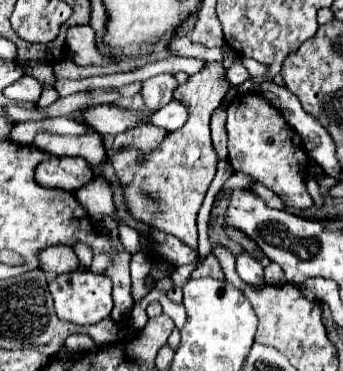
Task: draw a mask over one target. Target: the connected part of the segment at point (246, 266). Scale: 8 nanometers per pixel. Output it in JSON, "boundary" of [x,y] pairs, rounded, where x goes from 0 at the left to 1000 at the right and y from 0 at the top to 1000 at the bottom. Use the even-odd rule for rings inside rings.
{"boundary":[[[703,677],[703,682],[691,687],[691,736],[697,736],[697,747],[703,747],[714,763],[755,768],[755,774],[773,768],[761,709],[755,709],[743,693],[732,693],[726,682],[714,682],[714,677]]]}

